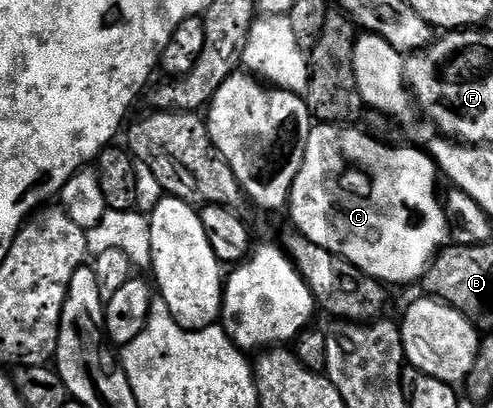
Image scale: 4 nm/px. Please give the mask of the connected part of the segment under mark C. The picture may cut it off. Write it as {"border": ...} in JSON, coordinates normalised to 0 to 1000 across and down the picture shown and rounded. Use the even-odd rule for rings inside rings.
{"border":[[[643,301],[629,314],[615,358],[619,387],[600,407],[602,426],[586,463],[582,525],[602,549],[596,551],[600,569],[631,586],[631,596],[647,596],[647,605],[663,605],[663,615],[720,645],[720,654],[763,689],[791,701],[852,691],[880,630],[915,591],[911,525],[890,473],[886,483],[886,397],[868,373],[787,365],[777,348],[708,314],[716,311],[692,301]]]}

